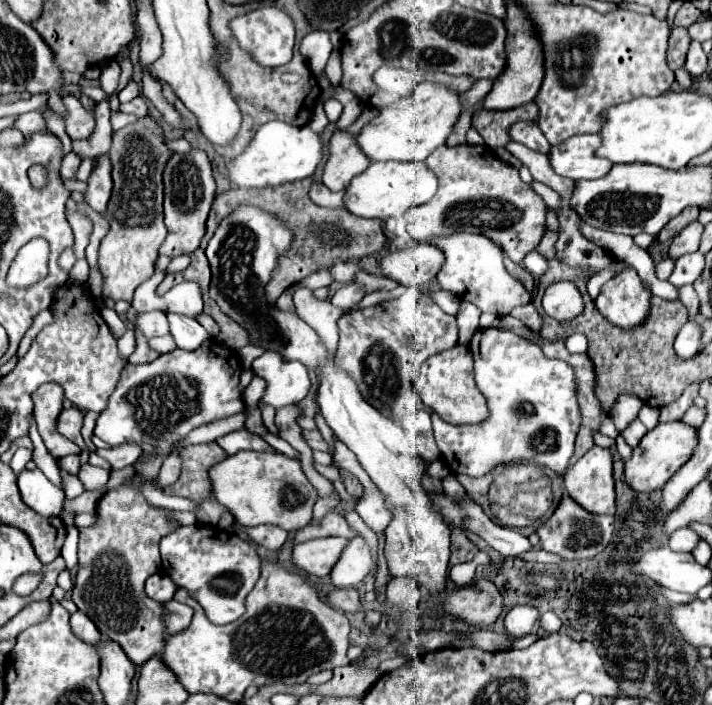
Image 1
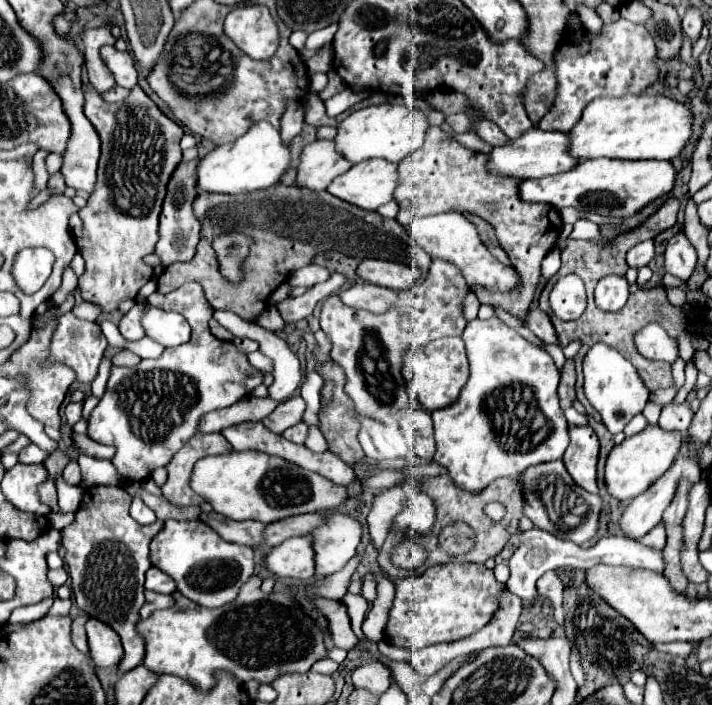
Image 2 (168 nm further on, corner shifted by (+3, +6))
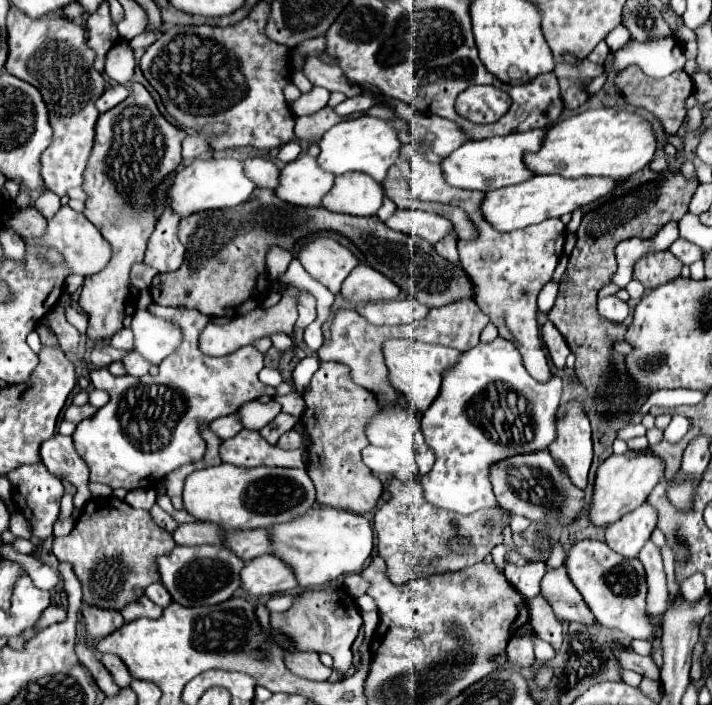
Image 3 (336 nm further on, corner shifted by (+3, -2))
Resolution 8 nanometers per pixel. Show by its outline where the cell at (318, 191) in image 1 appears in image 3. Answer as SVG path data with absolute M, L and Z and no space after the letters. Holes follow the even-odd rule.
M262 157L246 159L246 173L250 175L250 179L254 179L254 183L258 183L258 187L274 191L280 185L280 169L268 159Z

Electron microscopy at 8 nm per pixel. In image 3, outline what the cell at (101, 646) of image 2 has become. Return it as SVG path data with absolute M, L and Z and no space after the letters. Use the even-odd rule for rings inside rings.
M86 607L82 609L84 615L84 623L86 623L86 631L90 635L90 639L100 641L106 635L118 631L124 625L124 619L120 613L116 611L100 611L98 607Z

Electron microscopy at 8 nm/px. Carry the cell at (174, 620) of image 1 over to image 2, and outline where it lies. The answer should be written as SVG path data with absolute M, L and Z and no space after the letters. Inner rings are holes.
M146 591L146 603L142 605L140 617L142 619L148 619L154 611L168 609L172 605L174 605L174 599L170 595L160 595L160 593L154 593L154 591Z

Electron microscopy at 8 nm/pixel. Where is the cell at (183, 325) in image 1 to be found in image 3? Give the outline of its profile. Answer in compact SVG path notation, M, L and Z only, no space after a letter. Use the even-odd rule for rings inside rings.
M138 309L132 319L134 349L150 363L160 365L182 343L182 329L176 323L154 317L148 309Z

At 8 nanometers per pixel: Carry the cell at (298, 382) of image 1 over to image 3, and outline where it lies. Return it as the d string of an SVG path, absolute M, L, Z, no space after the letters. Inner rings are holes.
M256 399L246 403L242 409L238 409L238 415L246 429L260 431L264 425L268 425L280 413L280 409L282 409L280 403L276 403L274 399L266 404L262 404Z

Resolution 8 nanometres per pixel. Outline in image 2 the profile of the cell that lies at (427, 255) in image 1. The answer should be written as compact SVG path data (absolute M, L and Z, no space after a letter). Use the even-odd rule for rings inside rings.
M364 259L356 275L366 281L366 283L376 283L378 287L394 289L394 291L404 291L410 289L418 277L420 277L418 267L406 267L400 263L390 263L390 261L380 261L380 259Z

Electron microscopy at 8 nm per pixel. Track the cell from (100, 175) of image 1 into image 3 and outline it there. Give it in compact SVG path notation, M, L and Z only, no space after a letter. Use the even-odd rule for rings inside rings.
M10 5L8 11L8 47L10 55L6 61L6 71L22 81L28 81L30 85L38 87L42 93L48 111L50 111L50 125L54 127L54 143L42 153L42 177L44 185L54 191L56 195L64 197L68 189L82 187L84 185L84 171L86 163L90 159L90 151L94 147L94 123L98 119L98 109L94 107L94 101L104 93L104 79L102 75L92 67L94 63L94 51L86 45L84 29L76 25L70 19L64 17L28 17L18 7Z

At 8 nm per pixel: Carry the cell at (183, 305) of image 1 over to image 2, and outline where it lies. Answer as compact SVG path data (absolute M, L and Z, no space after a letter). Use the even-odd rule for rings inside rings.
M186 283L168 295L152 293L148 301L154 307L182 313L192 327L190 341L166 349L158 359L140 361L136 367L112 367L106 393L88 417L90 439L108 445L130 445L130 481L144 481L154 469L166 467L174 453L198 431L198 423L208 411L230 407L264 381L264 375L248 363L246 353L210 333L208 321L214 309L206 303L198 283Z

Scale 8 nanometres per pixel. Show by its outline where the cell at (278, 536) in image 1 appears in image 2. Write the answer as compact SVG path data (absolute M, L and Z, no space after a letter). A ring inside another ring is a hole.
M214 511L202 513L200 521L206 523L208 527L212 527L222 539L226 539L230 543L240 543L240 545L248 545L248 547L258 545L264 551L264 545L262 545L264 525L260 521L234 521L224 515L218 515Z

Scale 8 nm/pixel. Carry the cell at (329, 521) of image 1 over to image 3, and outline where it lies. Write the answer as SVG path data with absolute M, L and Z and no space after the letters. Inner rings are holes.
M252 529L252 531L230 531L230 539L226 543L240 559L252 561L264 553L272 551L272 537L268 529Z

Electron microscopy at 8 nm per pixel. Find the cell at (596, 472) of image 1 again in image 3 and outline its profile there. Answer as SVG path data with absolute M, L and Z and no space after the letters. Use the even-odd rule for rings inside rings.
M572 401L558 409L558 439L548 449L558 459L570 481L578 489L586 489L592 463L590 421L580 403Z

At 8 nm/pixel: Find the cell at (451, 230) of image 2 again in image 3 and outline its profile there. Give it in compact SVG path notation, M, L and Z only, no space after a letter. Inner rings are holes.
M398 209L386 221L386 225L390 229L398 229L408 235L420 237L420 239L428 241L430 245L436 245L446 235L454 235L454 225L448 219L434 215L434 213L416 211L416 209Z

